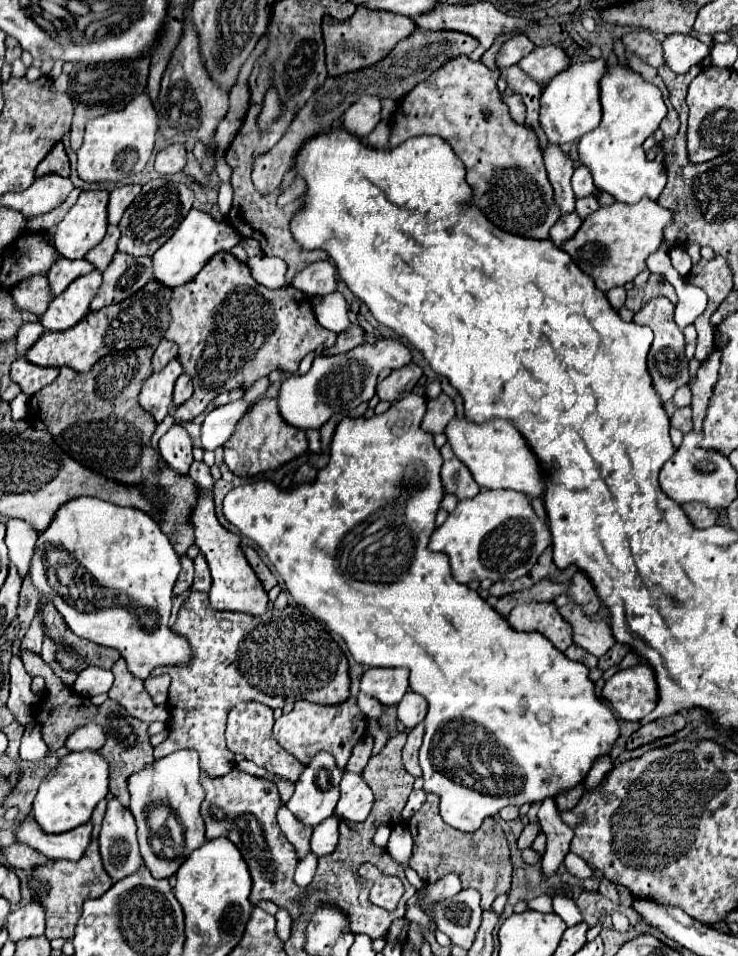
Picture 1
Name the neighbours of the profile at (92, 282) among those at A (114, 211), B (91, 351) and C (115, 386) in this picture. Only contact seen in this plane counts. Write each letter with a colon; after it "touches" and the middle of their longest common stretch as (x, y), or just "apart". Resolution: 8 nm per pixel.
A: apart
B: touches (71, 326)
C: apart

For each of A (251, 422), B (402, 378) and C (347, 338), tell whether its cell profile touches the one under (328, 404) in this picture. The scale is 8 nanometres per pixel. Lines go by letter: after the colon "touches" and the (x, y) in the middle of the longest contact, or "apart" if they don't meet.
A: touches (286, 420)
B: touches (402, 365)
C: touches (346, 352)

